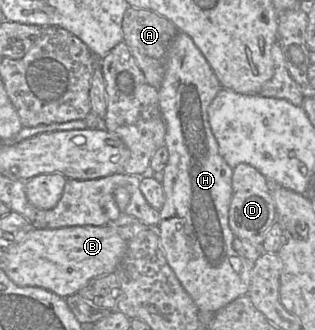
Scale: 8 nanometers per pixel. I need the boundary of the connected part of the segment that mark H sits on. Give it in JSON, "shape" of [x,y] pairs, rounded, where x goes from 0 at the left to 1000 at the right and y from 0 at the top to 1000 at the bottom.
{"shape":[[[568,94],[537,142],[521,236],[502,270],[505,324],[527,376],[521,439],[537,479],[517,515],[524,612],[505,636],[508,670],[495,697],[533,803],[635,948],[686,948],[749,903],[784,894],[806,806],[806,794],[749,764],[737,742],[746,712],[727,685],[724,645],[740,512],[698,470],[660,364],[657,330],[702,267],[610,115]]]}

